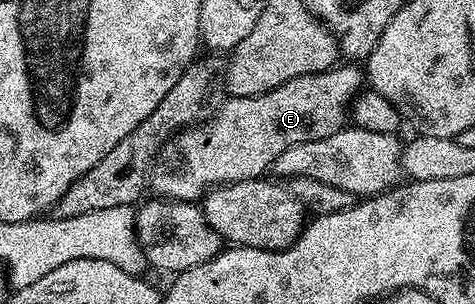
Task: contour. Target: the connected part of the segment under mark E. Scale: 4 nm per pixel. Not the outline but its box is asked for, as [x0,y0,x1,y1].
[150,63,366,202]

